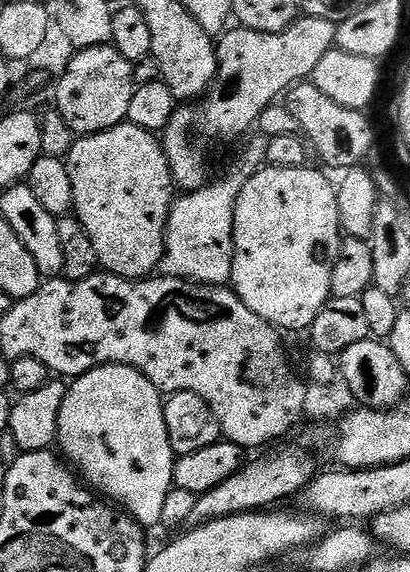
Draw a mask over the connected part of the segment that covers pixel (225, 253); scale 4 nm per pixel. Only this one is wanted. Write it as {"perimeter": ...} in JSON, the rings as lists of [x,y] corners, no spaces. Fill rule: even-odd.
{"perimeter":[[[263,135],[248,137],[249,145],[241,156],[241,165],[226,178],[222,184],[206,183],[205,187],[195,192],[185,192],[173,201],[173,209],[169,212],[169,225],[165,231],[165,257],[161,260],[160,271],[174,280],[188,280],[194,284],[228,285],[233,279],[233,227],[235,226],[235,202],[247,186],[247,182],[265,164],[265,151],[269,145]]]}

